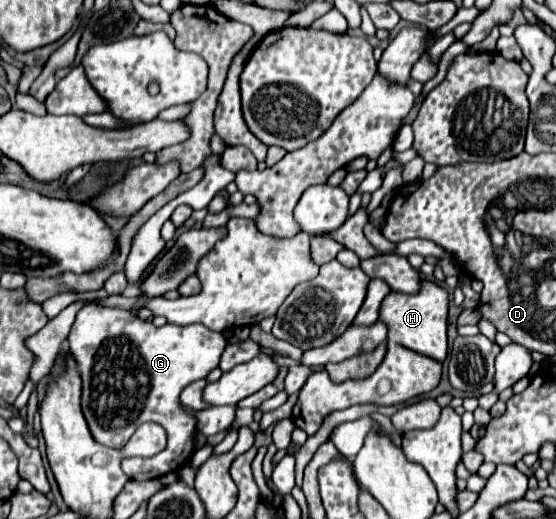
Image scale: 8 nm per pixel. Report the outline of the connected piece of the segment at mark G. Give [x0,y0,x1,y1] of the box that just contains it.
[67,304,227,480]

